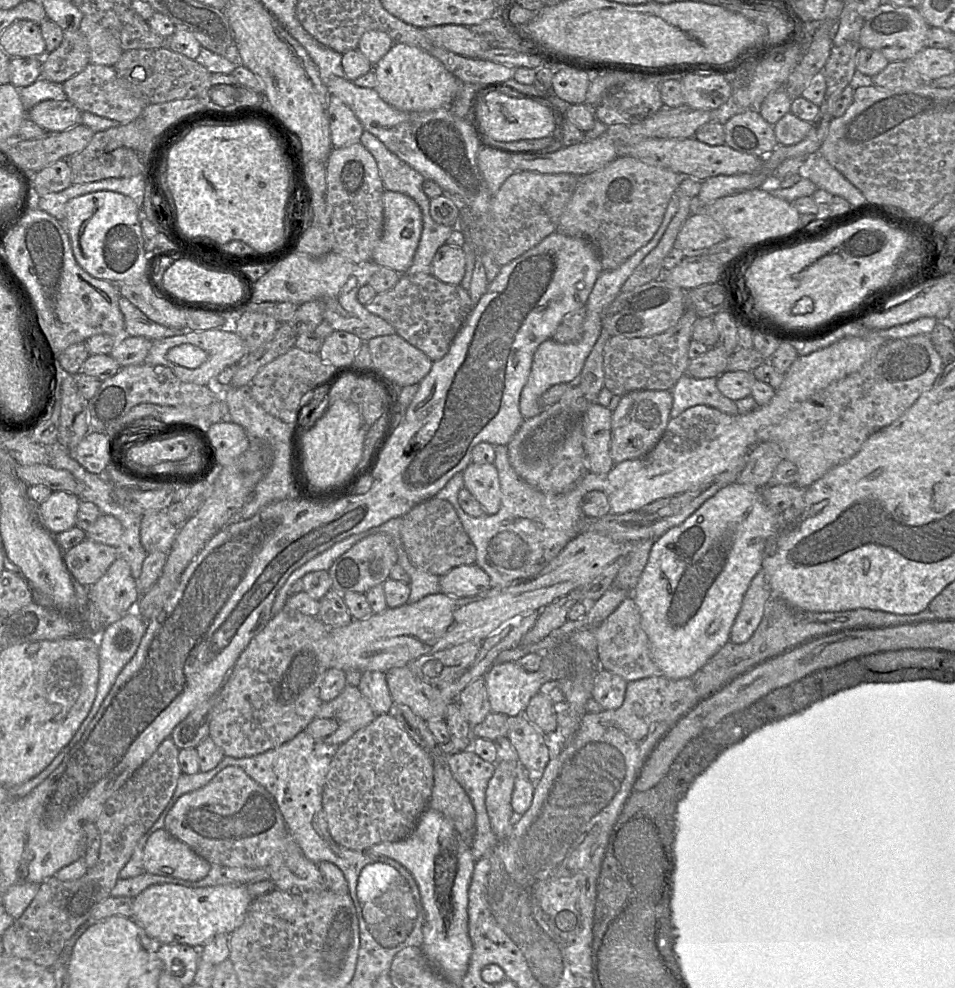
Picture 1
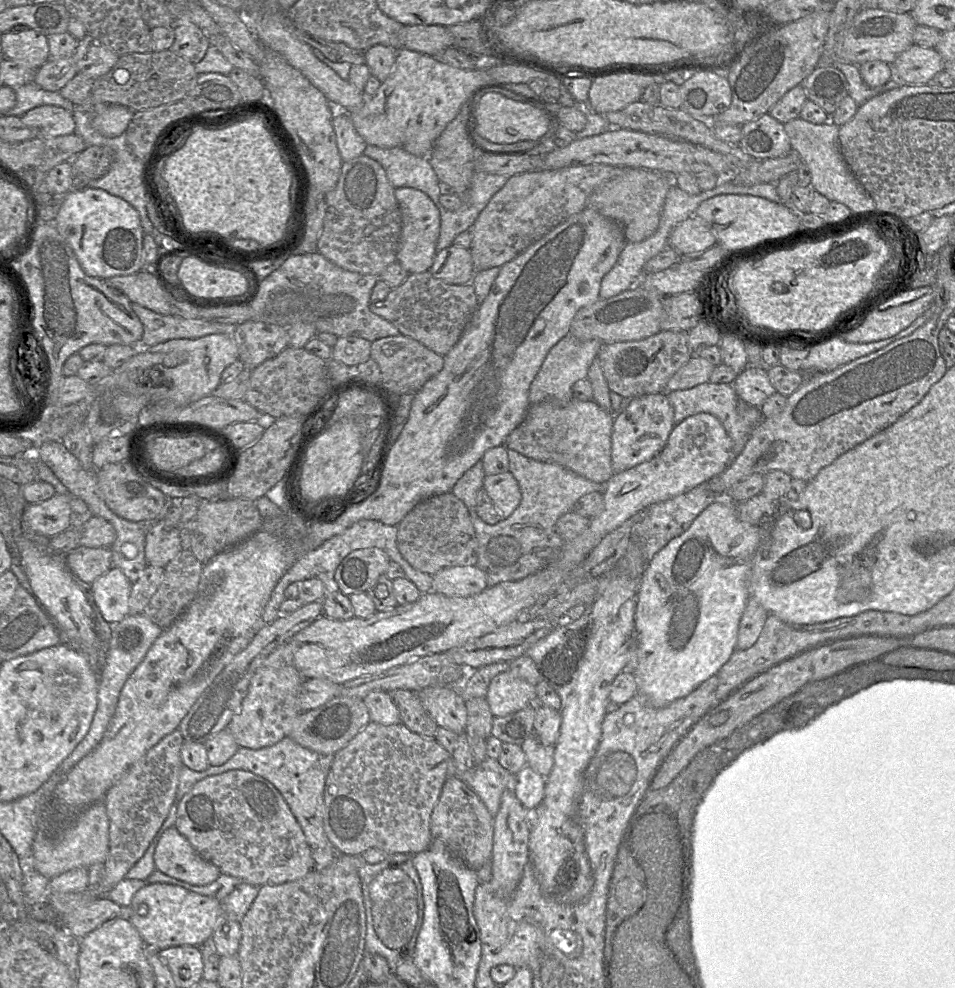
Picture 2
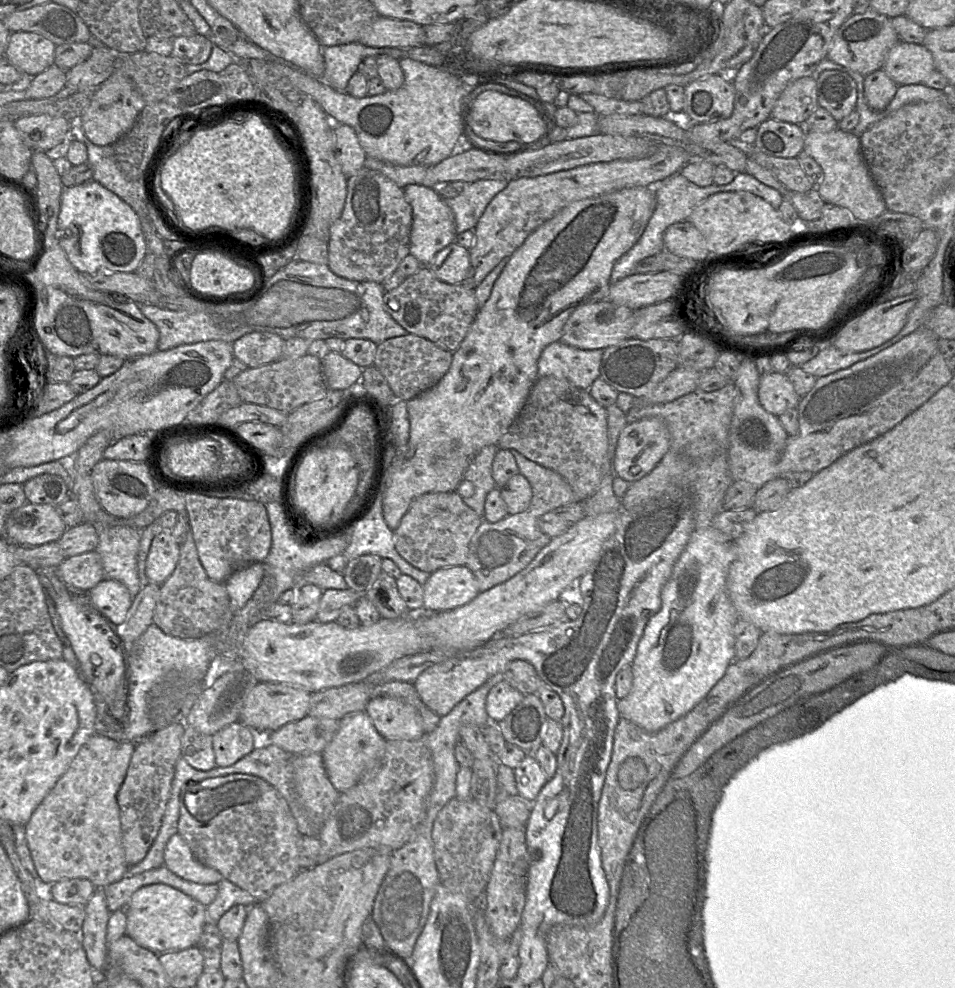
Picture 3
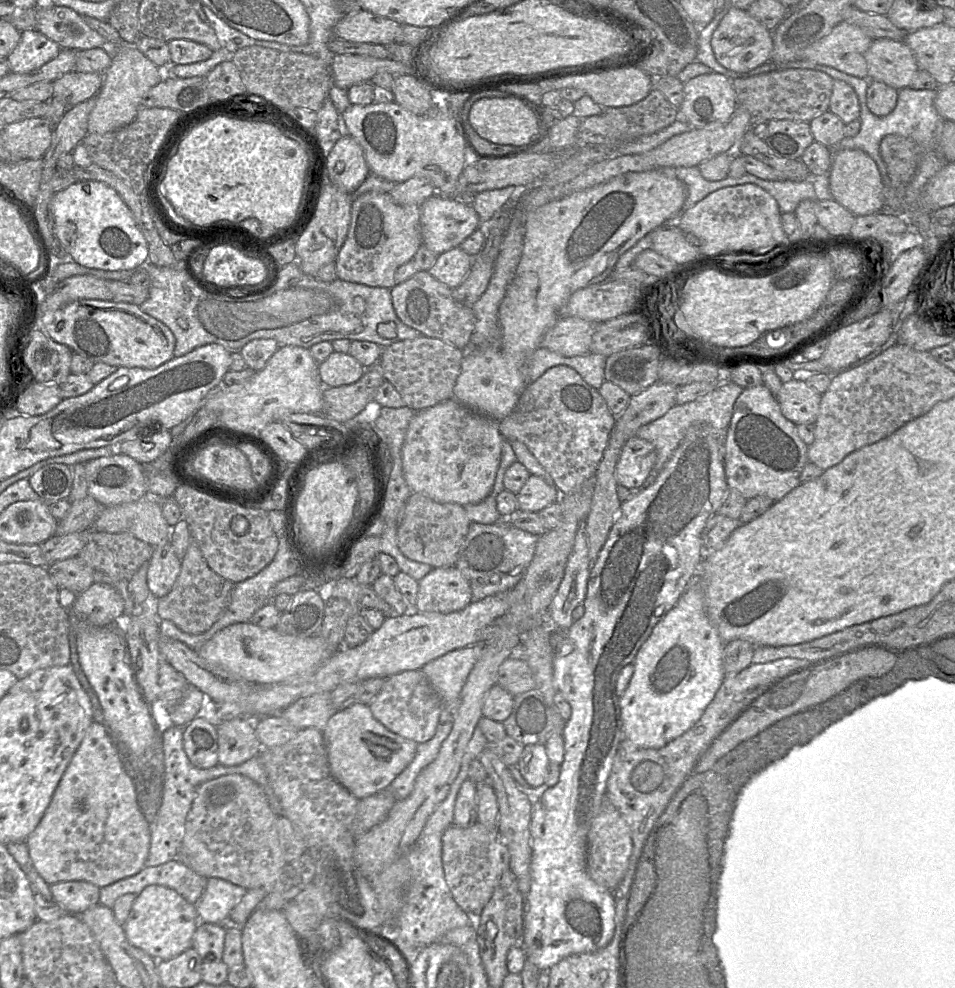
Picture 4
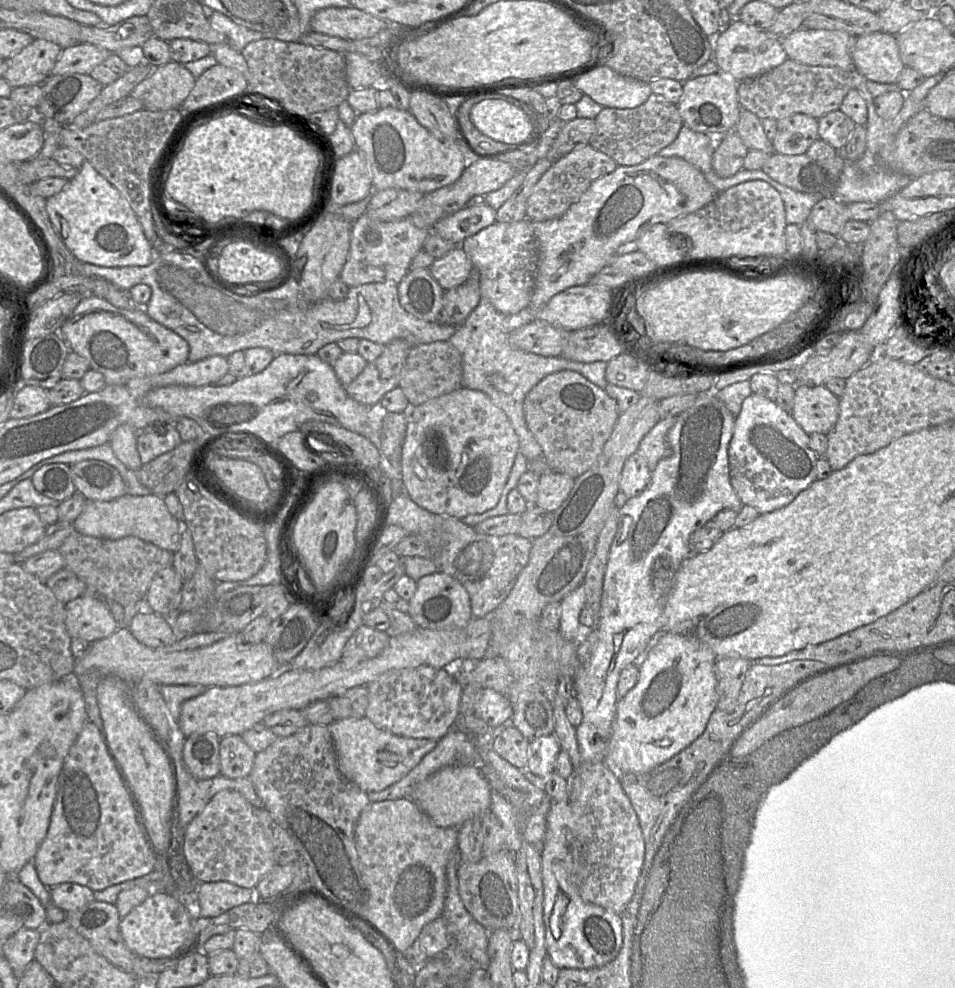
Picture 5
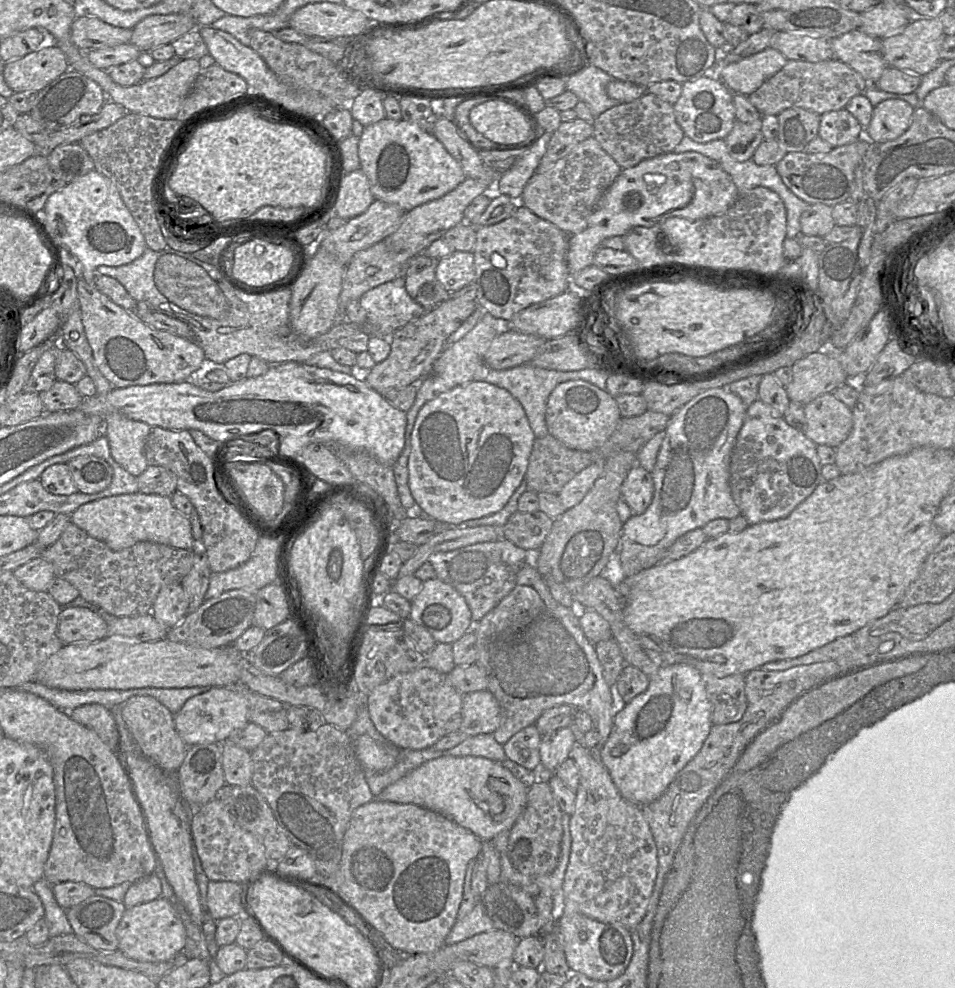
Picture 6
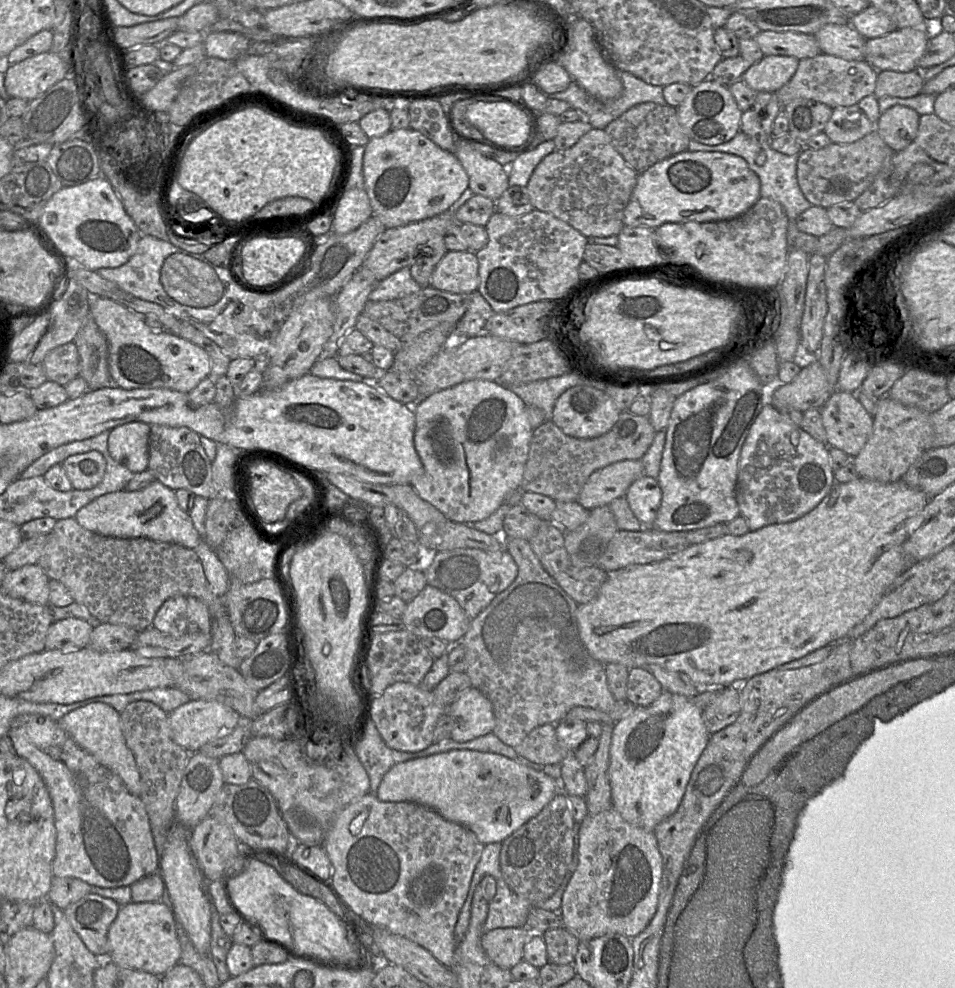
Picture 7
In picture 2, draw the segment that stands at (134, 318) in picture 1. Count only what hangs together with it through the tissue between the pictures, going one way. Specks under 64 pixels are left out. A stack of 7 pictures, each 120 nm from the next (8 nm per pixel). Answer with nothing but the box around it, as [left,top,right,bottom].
[132,303,237,348]

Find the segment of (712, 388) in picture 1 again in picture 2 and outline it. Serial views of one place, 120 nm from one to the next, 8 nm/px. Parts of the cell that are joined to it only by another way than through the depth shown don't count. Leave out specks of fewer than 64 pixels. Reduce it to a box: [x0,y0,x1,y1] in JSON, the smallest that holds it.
[667,382,753,458]

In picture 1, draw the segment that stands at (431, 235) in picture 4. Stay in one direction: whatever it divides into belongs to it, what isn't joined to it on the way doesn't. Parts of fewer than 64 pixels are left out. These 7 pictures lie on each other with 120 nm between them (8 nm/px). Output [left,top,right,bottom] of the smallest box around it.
[372,190,423,274]

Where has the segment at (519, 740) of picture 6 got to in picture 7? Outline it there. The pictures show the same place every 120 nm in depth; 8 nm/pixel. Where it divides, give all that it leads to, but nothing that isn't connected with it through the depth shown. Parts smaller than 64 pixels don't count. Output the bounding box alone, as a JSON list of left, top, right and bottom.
[513,724,572,764]

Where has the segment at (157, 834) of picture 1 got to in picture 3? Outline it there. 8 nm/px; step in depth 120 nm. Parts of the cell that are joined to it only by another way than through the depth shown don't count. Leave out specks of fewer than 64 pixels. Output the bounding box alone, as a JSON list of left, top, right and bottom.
[164,833,224,884]

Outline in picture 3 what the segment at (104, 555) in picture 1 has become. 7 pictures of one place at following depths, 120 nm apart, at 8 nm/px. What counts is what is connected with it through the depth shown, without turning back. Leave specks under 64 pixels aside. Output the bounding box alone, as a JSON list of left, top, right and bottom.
[55,550,104,592]

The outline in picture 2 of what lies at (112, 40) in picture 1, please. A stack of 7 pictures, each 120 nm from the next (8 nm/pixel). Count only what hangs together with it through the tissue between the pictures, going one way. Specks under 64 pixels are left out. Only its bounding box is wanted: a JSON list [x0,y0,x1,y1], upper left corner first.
[74,34,119,79]

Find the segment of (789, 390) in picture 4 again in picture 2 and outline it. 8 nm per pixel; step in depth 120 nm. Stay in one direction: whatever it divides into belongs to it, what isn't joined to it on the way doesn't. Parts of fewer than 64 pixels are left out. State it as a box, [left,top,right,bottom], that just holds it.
[732,366,776,408]

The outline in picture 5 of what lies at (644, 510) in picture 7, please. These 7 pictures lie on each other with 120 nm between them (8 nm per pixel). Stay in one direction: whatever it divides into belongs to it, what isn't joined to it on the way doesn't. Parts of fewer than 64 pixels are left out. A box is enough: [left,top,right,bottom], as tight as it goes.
[619,451,651,499]

